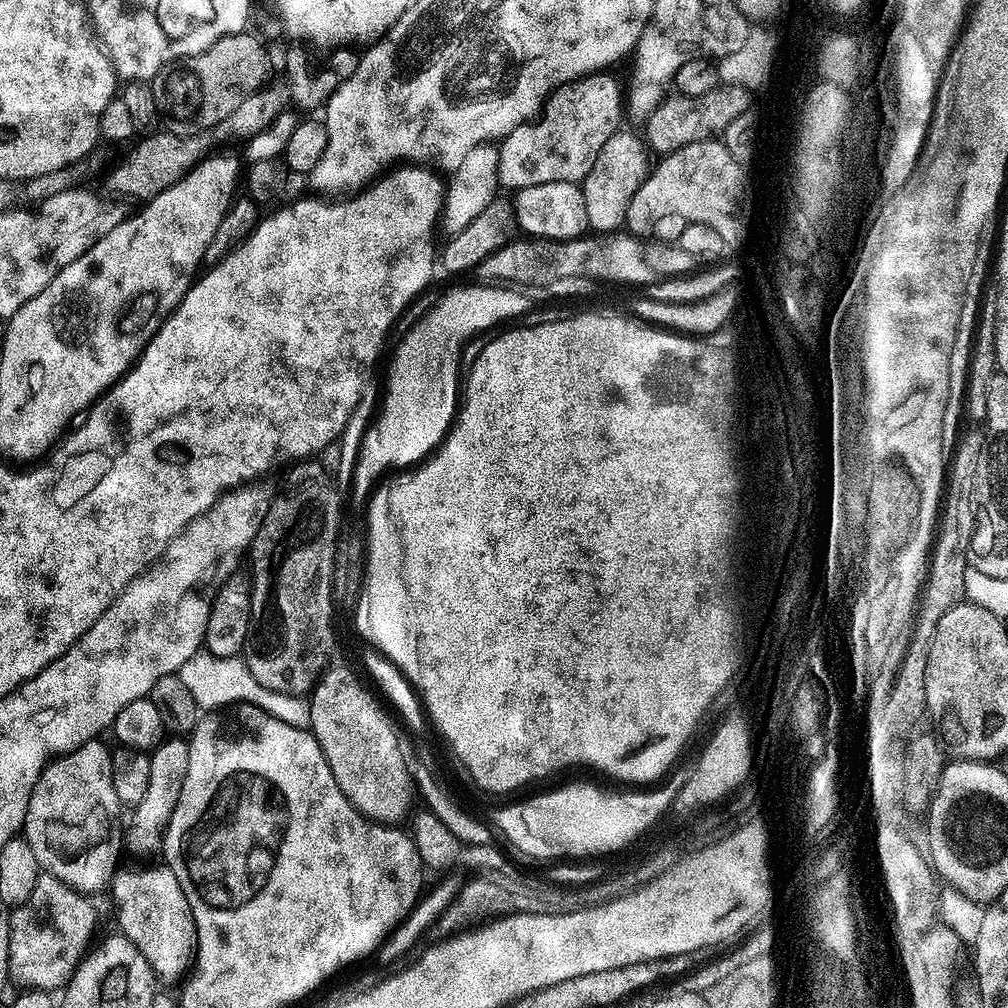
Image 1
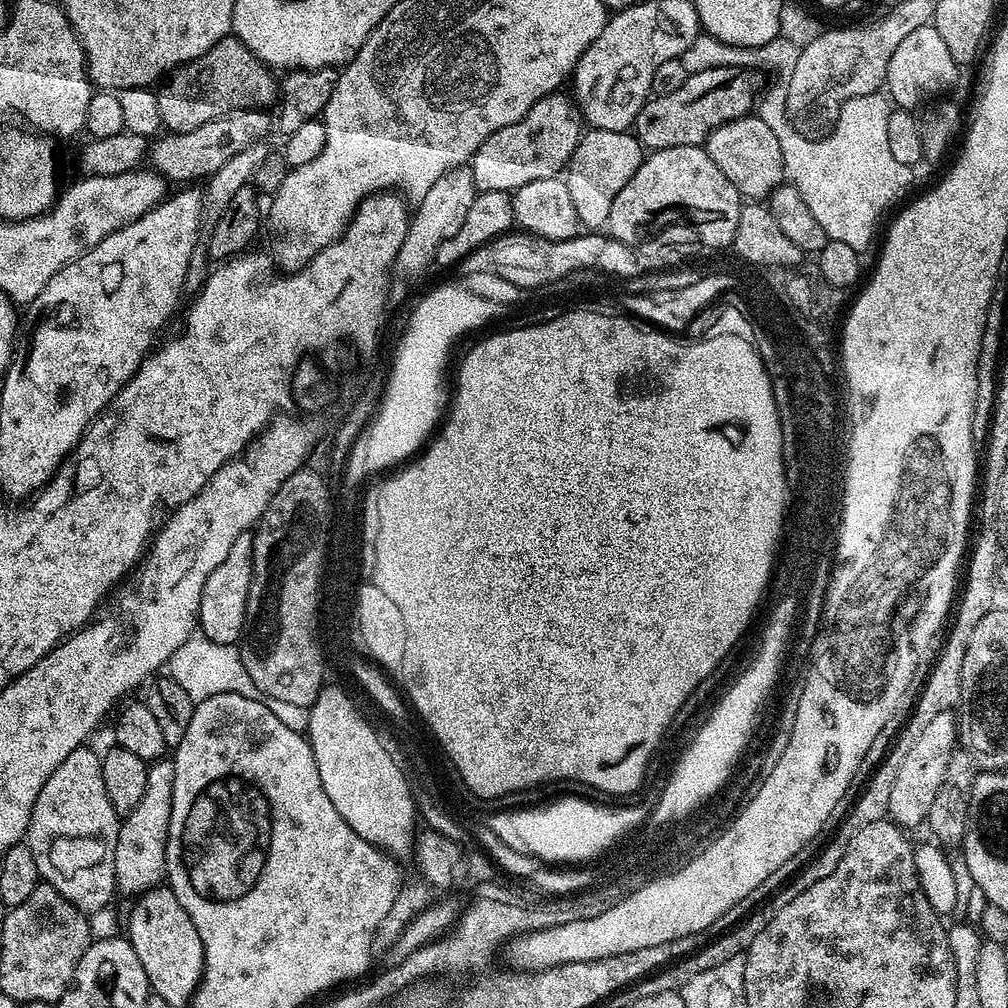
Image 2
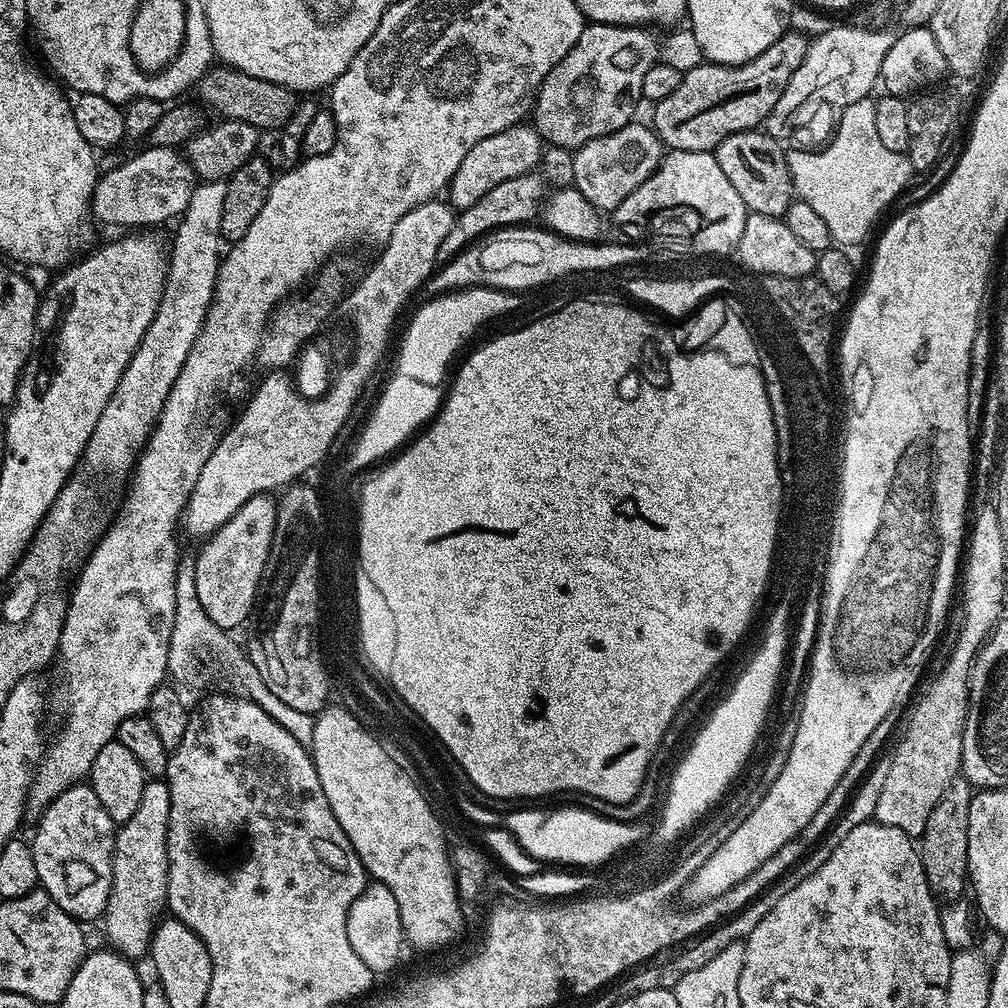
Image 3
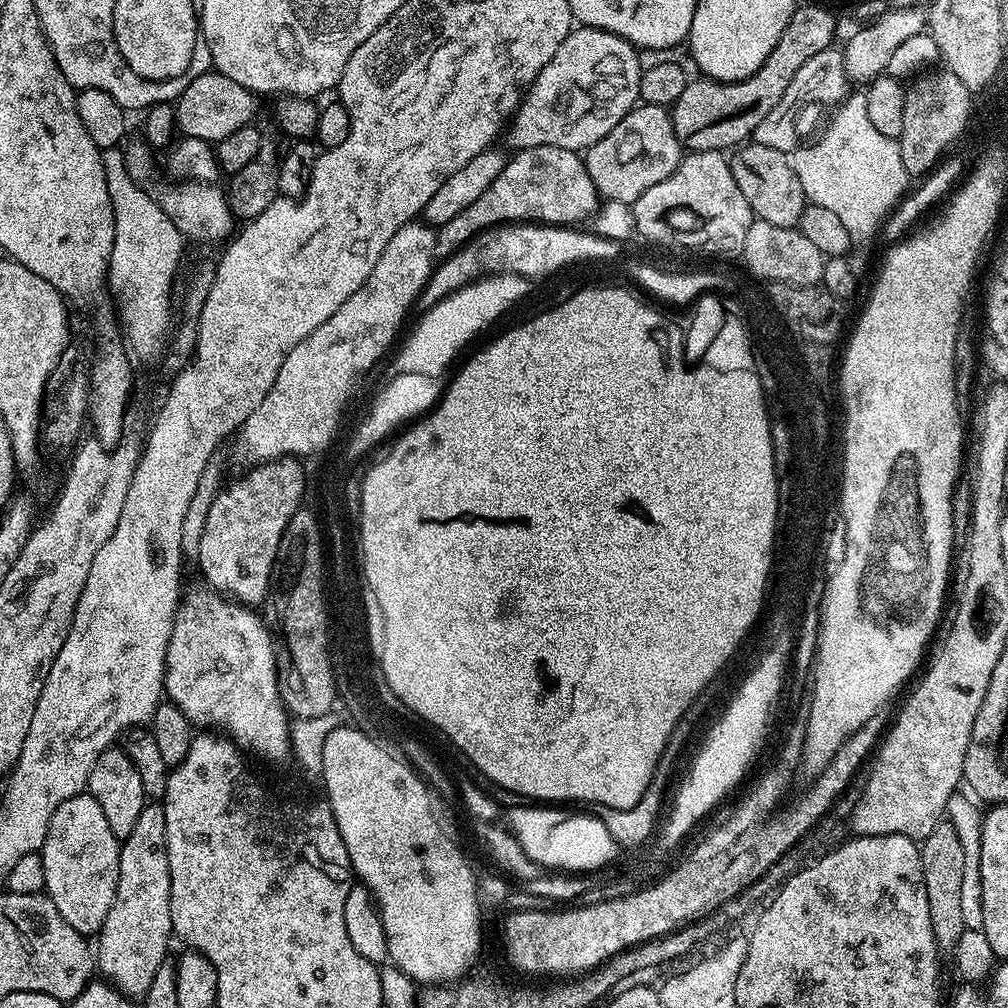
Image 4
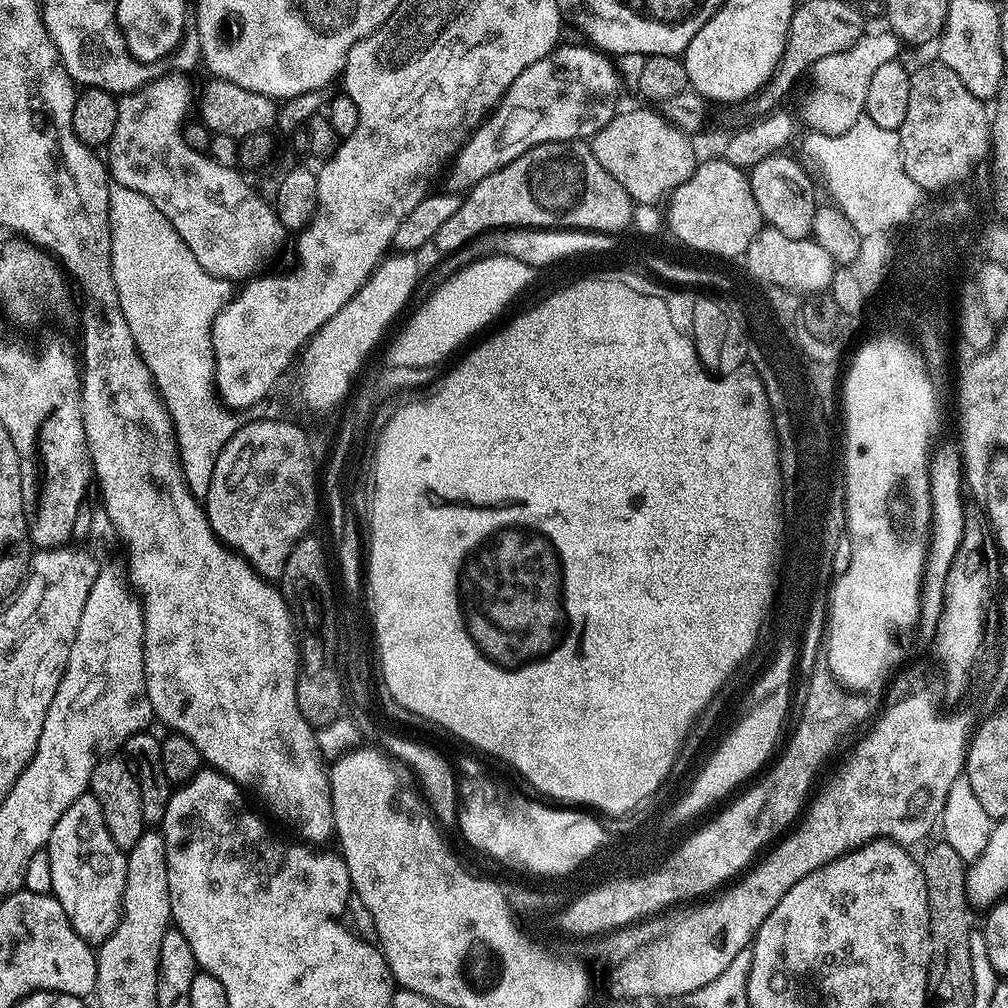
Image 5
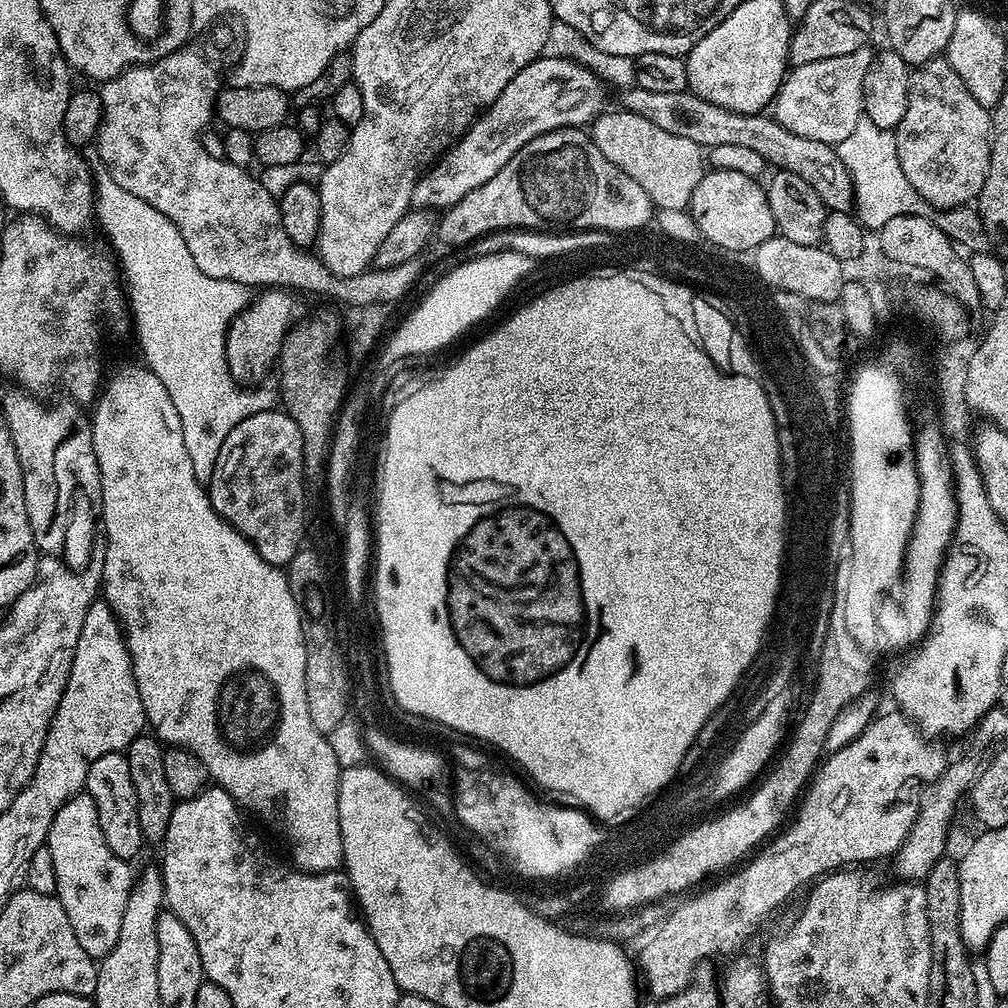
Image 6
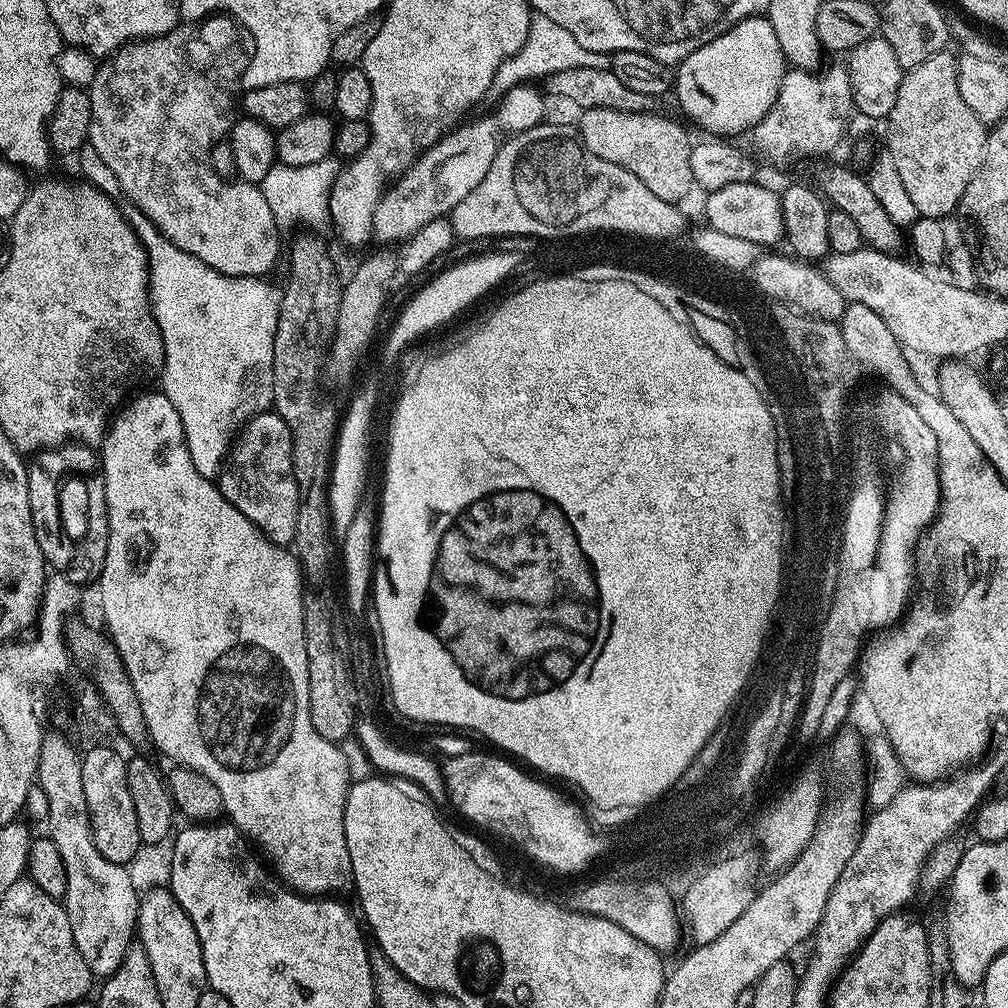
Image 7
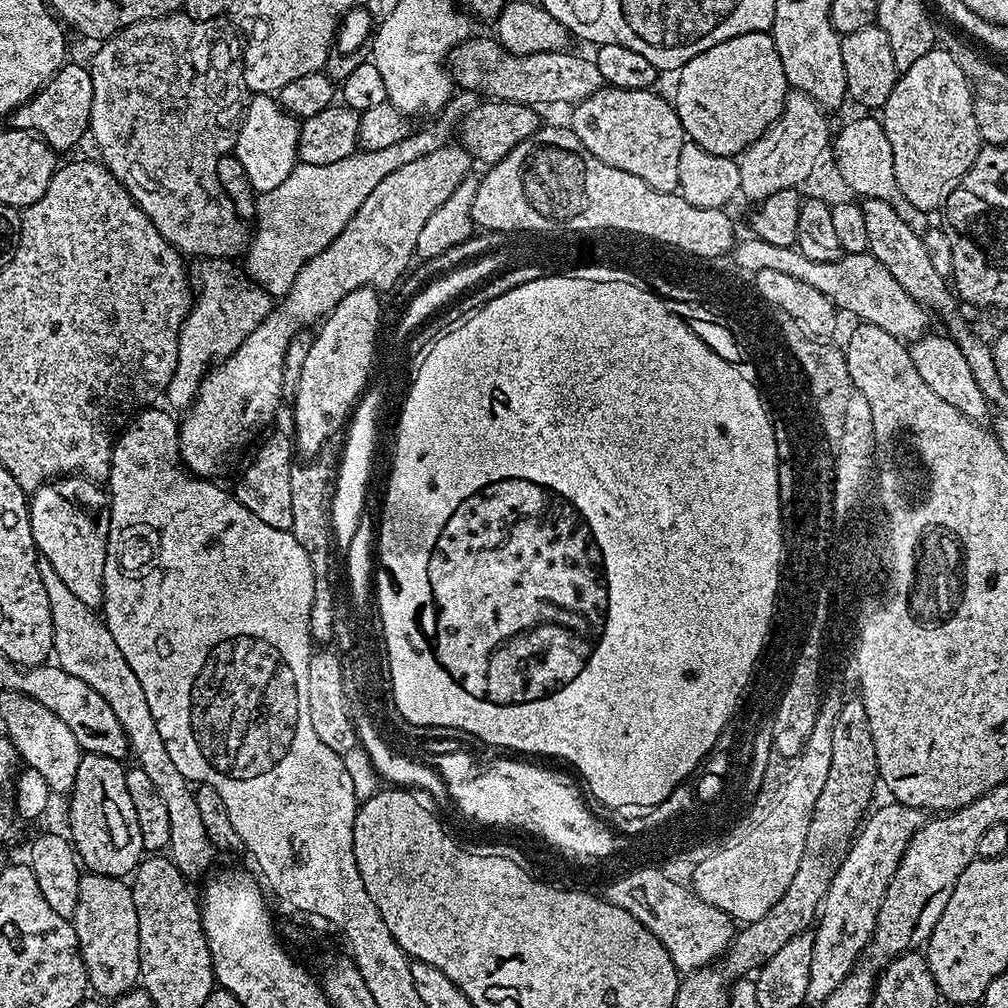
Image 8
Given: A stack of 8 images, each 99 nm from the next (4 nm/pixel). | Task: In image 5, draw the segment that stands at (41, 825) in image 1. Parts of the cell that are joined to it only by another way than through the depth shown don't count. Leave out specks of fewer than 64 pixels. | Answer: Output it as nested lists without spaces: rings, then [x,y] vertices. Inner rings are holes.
[[[85,794],[70,805],[54,825],[46,851],[50,858],[51,895],[56,897],[62,910],[66,910],[70,926],[74,926],[88,944],[104,944],[120,921],[128,857],[125,849],[119,848],[114,838],[110,838],[98,798]]]

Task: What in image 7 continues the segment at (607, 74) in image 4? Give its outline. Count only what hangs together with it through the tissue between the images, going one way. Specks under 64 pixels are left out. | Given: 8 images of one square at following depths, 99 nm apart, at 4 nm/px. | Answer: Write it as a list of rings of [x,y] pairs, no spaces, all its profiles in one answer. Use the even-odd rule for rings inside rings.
[[[525,82],[504,95],[491,112],[492,116],[469,119],[453,128],[437,144],[427,148],[385,191],[372,219],[373,237],[384,243],[381,245],[392,246],[395,240],[407,242],[430,221],[447,217],[486,178],[486,170],[490,170],[490,162],[494,162],[506,137],[530,130],[545,119],[544,96],[536,86]]]

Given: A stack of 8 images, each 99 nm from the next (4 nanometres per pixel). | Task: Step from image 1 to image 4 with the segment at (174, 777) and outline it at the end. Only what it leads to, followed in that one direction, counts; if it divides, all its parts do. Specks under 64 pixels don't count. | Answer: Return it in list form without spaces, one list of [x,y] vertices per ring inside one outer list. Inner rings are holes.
[[[160,802],[145,803],[138,823],[130,830],[130,838],[120,845],[120,861],[118,862],[118,886],[116,897],[110,906],[110,914],[106,914],[106,922],[102,922],[98,939],[94,944],[94,960],[98,965],[101,977],[107,978],[112,987],[129,998],[143,998],[150,990],[150,982],[154,982],[154,974],[158,974],[158,966],[169,959],[168,939],[174,933],[170,922],[170,862],[166,846],[166,814]]]

